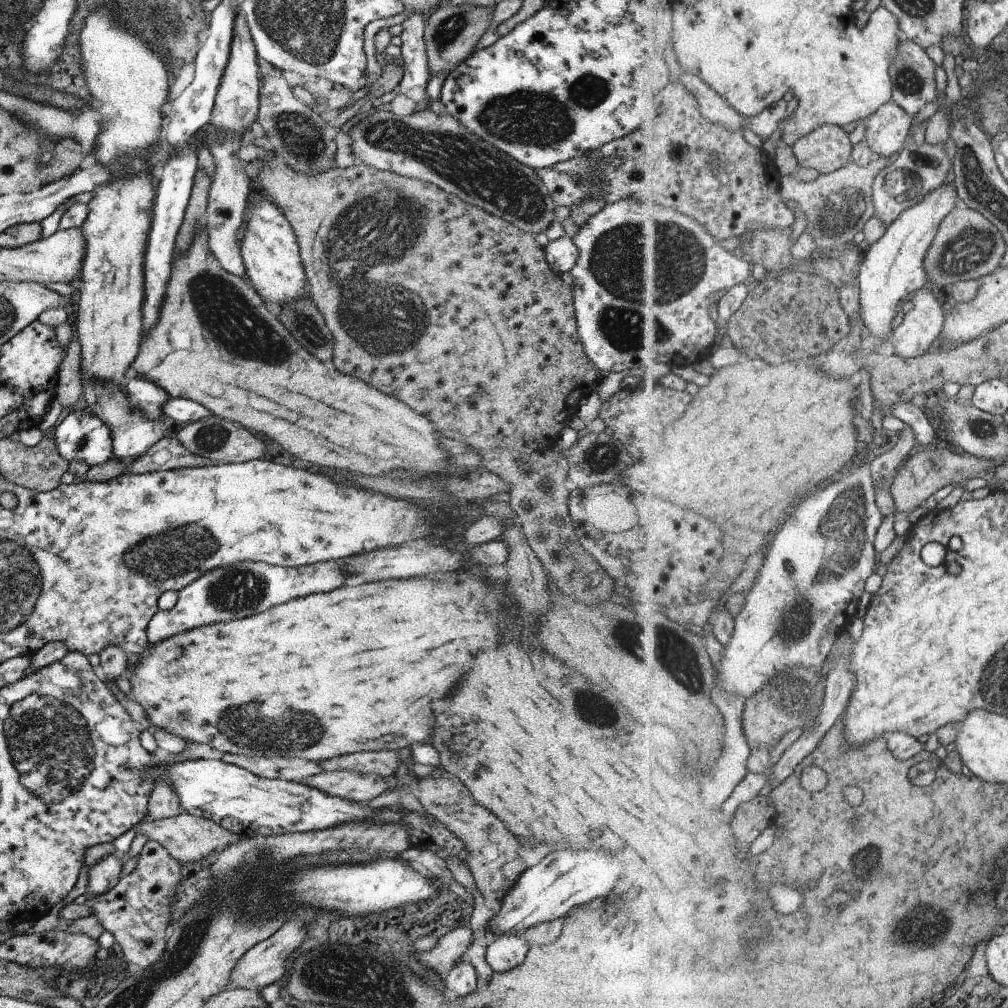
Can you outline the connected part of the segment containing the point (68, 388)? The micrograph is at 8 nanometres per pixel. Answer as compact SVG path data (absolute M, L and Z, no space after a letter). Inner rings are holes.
M71 338L65 352L66 356L59 364L54 391L54 398L62 408L74 406L83 392L79 368L81 346L78 340Z

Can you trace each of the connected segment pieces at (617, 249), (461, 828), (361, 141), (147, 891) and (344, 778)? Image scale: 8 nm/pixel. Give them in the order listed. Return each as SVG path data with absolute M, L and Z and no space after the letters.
M621 198L612 204L606 204L591 218L585 220L585 224L575 232L575 236L570 238L573 246L577 248L576 264L569 270L569 276L573 278L570 290L572 293L572 306L576 321L576 332L579 338L583 353L588 361L593 364L593 367L601 373L610 372L627 372L634 369L639 362L642 364L665 364L669 367L688 366L701 362L703 358L707 358L711 354L715 336L717 336L716 307L722 296L727 291L734 288L735 285L747 282L749 274L752 274L753 264L742 255L739 251L729 252L721 246L721 242L714 238L705 229L702 224L699 224L693 218L685 216L675 210L675 207L667 199L661 200L635 200L635 198Z
M436 775L422 778L417 788L417 801L423 810L430 814L443 828L447 828L453 838L457 838L465 852L464 862L473 877L475 887L481 897L501 902L515 880L526 870L522 858L519 858L521 844L487 808L477 804L465 786L457 778Z
M425 110L425 112L413 112L409 116L396 116L390 112L362 113L346 125L344 132L351 138L349 146L351 153L355 156L355 162L373 166L377 170L393 172L405 178L415 178L415 180L433 184L445 193L457 196L457 199L471 204L531 236L544 233L550 223L554 221L553 212L557 206L535 172L527 166L511 160L509 156L501 154L499 150L495 150L493 146L475 138L473 134L465 132L465 128L455 118L451 118L447 112L435 114L431 110Z
M148 840L137 855L135 869L123 876L114 888L99 896L85 894L86 902L91 906L89 915L93 914L104 931L113 936L121 949L122 959L135 964L139 970L151 968L165 950L171 896L181 880L179 870L181 863L168 856L165 848L161 848L157 842Z
M352 771L321 772L303 778L305 786L317 788L329 796L337 796L349 802L365 802L379 796L387 790L388 784L381 776L375 774L359 774Z

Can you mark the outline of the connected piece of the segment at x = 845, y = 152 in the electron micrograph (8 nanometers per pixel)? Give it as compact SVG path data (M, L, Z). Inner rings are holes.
M822 125L815 132L805 134L803 138L797 140L797 144L793 146L794 155L799 160L799 166L807 169L814 169L819 174L827 174L836 172L842 167L849 165L852 161L851 140L849 134L838 125Z

